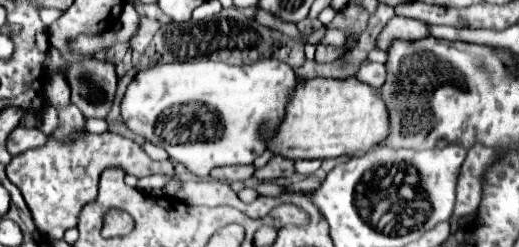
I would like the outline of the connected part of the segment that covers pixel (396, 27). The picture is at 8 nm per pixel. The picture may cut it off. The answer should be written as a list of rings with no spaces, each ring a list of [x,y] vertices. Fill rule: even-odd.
[[[393,16],[387,26],[381,30],[377,42],[375,42],[375,48],[377,50],[383,50],[387,52],[389,46],[395,42],[395,40],[407,40],[407,42],[413,42],[413,40],[421,40],[427,36],[427,28],[423,22],[419,20],[413,20],[413,18],[403,18],[403,16]]]

